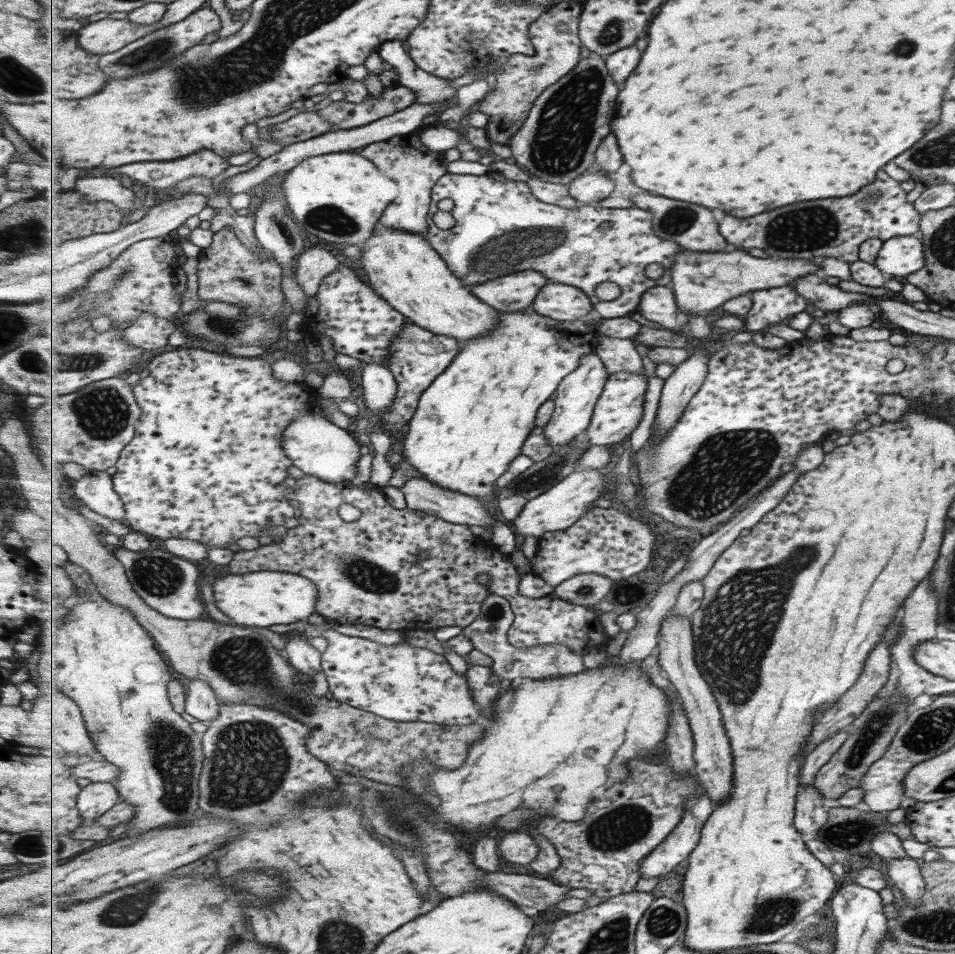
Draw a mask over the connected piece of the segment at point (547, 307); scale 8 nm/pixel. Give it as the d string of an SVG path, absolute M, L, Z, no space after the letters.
M565 283L545 285L534 302L535 310L560 322L577 321L592 314L592 299L585 291Z

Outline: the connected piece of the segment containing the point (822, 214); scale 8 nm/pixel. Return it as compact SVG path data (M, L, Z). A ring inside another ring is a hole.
M879 170L873 184L865 188L869 188L867 194L857 192L857 196L851 194L845 198L801 202L747 220L727 216L721 220L721 233L741 250L760 248L775 259L832 257L847 264L857 261L857 250L860 250L857 246L869 238L884 241L888 238L918 234L921 214L913 204L906 202L906 193L899 190L897 181ZM870 194L877 194L875 202L867 202L866 198Z

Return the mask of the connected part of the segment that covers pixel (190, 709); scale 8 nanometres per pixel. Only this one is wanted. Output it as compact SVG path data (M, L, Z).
M180 677L180 679L188 690L186 712L204 724L209 720L217 720L219 712L221 712L221 703L211 686L205 682L193 681L186 677Z

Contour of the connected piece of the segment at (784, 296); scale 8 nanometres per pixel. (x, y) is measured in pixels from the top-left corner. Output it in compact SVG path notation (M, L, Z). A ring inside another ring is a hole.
M792 287L777 290L753 291L753 308L744 316L747 332L757 333L767 326L779 324L794 314L805 312L807 297Z

